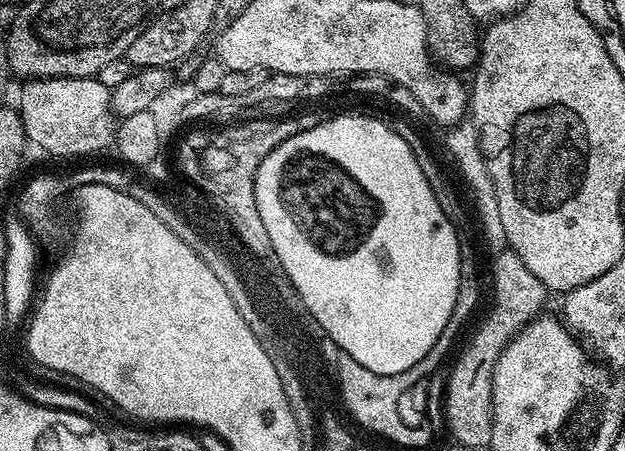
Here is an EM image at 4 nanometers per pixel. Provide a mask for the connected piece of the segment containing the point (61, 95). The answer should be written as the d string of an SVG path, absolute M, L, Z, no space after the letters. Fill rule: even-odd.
M97 77L89 79L29 79L22 84L23 92L19 95L17 110L25 125L28 144L40 147L51 155L60 155L63 159L71 159L74 155L91 155L94 151L103 151L112 146L117 134L117 119L111 109L112 88L101 85Z

